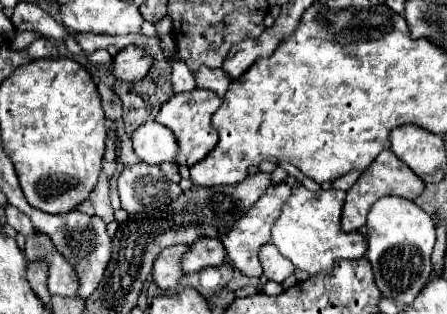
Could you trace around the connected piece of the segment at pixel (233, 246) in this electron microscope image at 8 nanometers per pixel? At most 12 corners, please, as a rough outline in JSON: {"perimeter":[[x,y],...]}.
{"perimeter":[[290,185],[264,195],[220,237],[226,263],[248,277],[260,277],[260,245]]}

